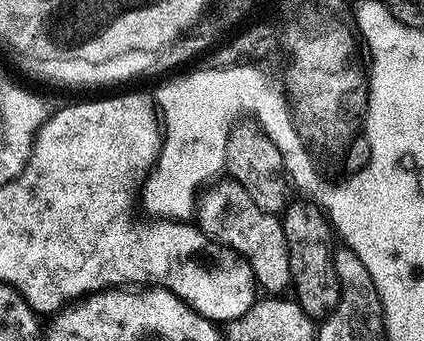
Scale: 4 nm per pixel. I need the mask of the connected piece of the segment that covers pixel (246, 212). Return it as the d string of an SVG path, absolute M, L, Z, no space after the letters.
M238 185L236 191L230 197L224 197L224 201L216 207L216 219L204 217L204 223L196 223L198 228L206 234L211 242L219 246L232 249L239 257L246 258L250 270L254 273L254 279L259 290L266 295L282 295L287 288L291 288L290 264L288 263L288 247L286 236L282 230L281 220L273 213L266 213L260 207L256 207L249 199L247 191Z

